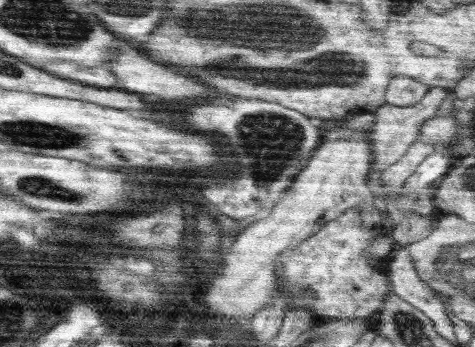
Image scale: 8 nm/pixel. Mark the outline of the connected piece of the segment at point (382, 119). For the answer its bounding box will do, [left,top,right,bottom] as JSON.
[369,86,449,172]

